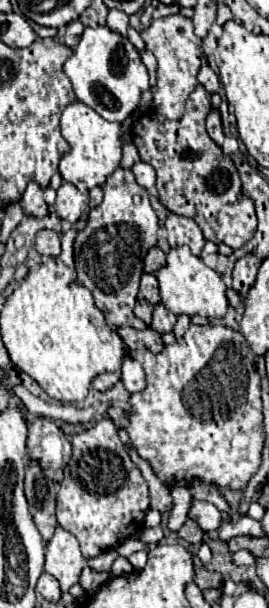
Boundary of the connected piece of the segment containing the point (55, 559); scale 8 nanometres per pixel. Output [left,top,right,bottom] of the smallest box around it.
[44,526,86,592]

